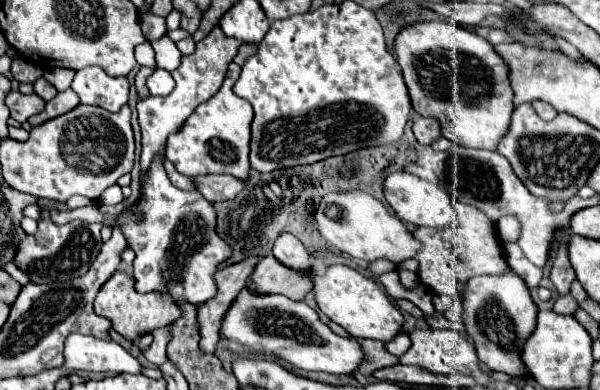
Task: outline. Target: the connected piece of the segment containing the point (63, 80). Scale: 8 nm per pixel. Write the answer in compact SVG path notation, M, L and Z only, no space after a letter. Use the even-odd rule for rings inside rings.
M57 67L57 69L47 69L43 77L51 85L55 85L57 91L65 91L65 89L69 89L69 85L73 81L73 75L75 75L73 69L61 69L61 67Z

